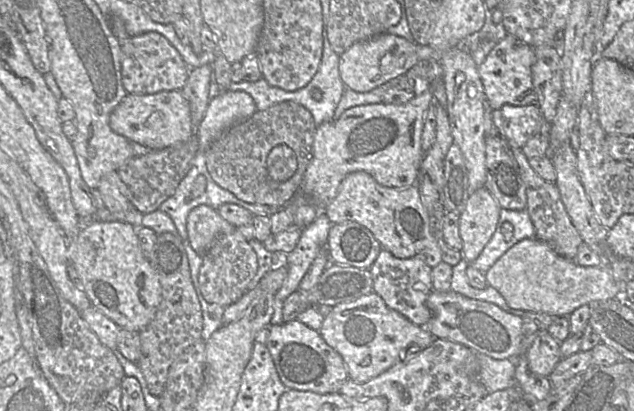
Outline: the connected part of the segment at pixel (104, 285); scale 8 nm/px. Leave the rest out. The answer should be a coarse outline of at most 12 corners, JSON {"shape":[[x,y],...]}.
{"shape":[[91,221],[68,274],[120,328],[140,332],[161,285],[133,225]]}

